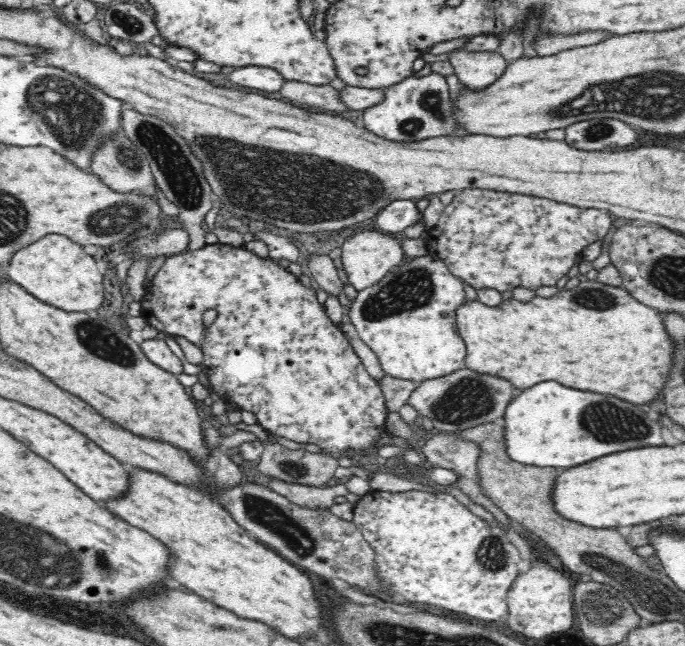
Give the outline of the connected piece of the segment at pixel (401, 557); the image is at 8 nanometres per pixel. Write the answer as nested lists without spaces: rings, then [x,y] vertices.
[[[371,489],[353,509],[353,524],[376,551],[377,574],[391,592],[398,594],[405,603],[419,605],[432,604],[450,612],[458,612],[464,618],[478,620],[505,620],[508,612],[508,588],[518,576],[520,553],[508,539],[508,533],[499,523],[481,520],[462,505],[456,497],[440,490],[425,492],[408,490],[387,492]]]

